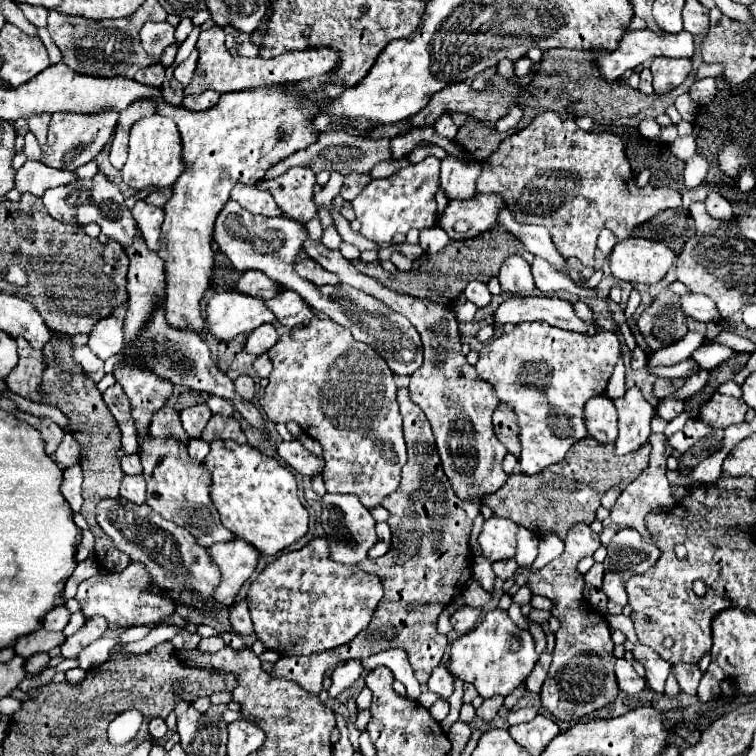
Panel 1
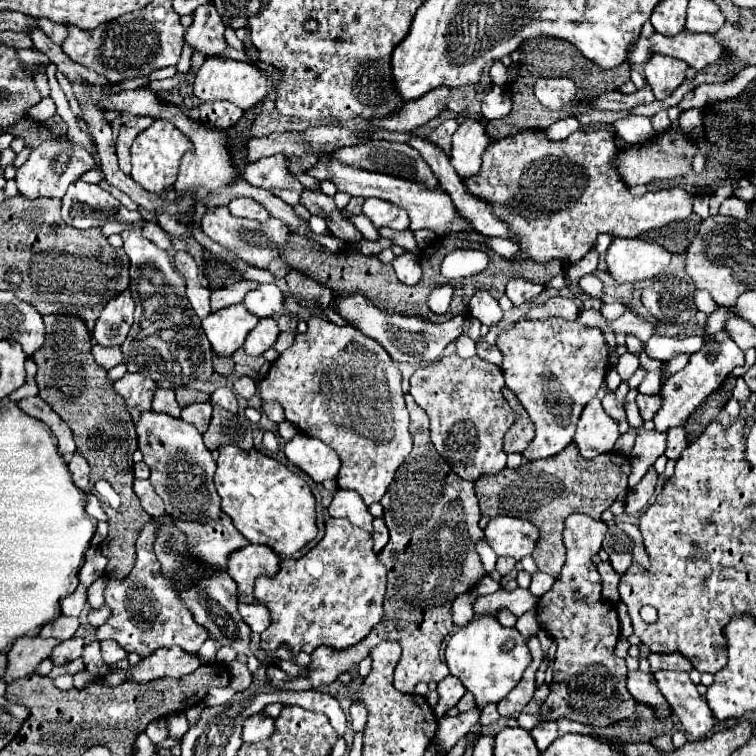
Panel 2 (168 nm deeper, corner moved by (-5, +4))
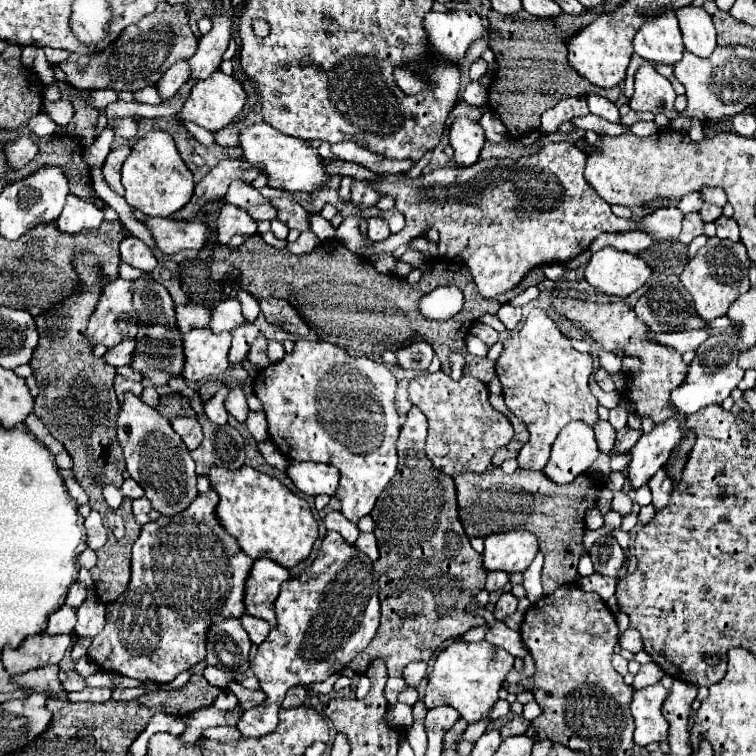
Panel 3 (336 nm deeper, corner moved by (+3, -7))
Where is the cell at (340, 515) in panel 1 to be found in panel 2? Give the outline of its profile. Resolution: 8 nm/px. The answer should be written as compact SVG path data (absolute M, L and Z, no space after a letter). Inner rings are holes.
M338 489L330 507L328 507L328 513L332 517L344 517L348 519L350 523L366 529L368 533L372 533L372 515L368 511L368 507L364 505L362 497L354 491L342 491Z

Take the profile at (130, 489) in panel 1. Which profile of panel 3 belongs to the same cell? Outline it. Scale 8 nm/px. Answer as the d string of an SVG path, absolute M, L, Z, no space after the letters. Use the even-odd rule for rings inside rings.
M136 498L132 502L132 512L134 512L138 524L148 524L148 522L160 518L160 514L150 506L150 500L146 500L146 498Z

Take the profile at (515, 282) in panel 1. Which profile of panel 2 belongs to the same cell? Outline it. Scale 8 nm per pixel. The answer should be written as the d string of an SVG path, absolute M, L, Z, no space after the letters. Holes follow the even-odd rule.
M512 279L506 287L506 297L512 301L514 307L520 307L522 303L536 299L542 293L542 289L544 289L542 285L536 285L524 279Z

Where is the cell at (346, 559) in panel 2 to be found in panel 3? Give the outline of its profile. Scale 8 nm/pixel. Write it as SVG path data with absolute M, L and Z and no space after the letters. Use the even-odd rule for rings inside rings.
M326 532L316 560L298 576L286 580L276 598L276 626L258 646L254 676L266 692L266 702L242 714L236 728L246 738L260 738L278 726L278 710L288 688L324 682L344 668L374 638L380 624L378 572L356 546L346 544L338 532Z

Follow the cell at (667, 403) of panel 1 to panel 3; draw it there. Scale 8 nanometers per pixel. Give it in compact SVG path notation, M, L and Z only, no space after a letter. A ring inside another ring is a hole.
M660 468L648 482L650 490L652 490L652 504L656 506L656 510L664 508L670 502L670 492L672 492L672 480L666 472L666 468Z

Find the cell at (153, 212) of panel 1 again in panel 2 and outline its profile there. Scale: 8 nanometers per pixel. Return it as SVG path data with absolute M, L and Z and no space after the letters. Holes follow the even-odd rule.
M146 223L142 229L142 237L146 237L148 241L152 241L154 245L158 245L164 251L172 249L172 241L170 241L168 233L158 223Z

